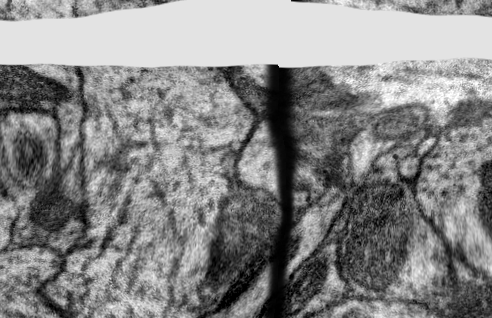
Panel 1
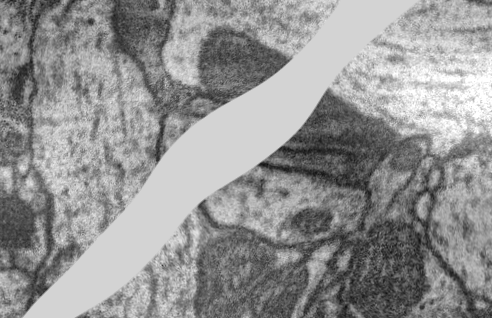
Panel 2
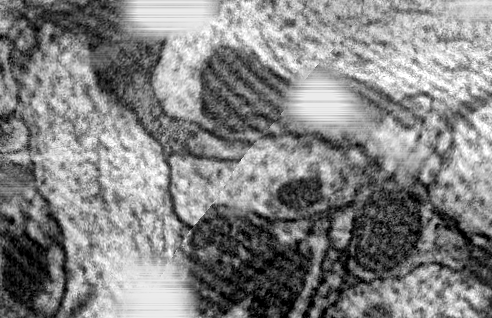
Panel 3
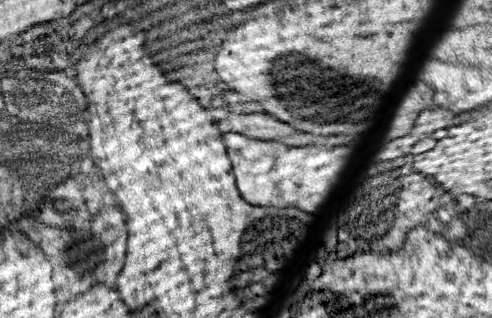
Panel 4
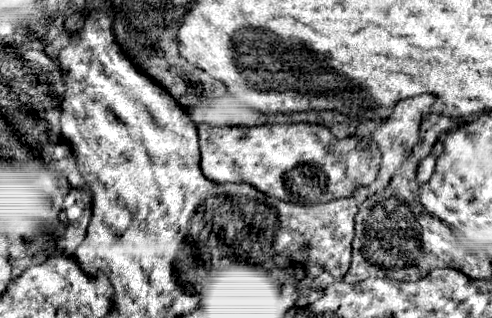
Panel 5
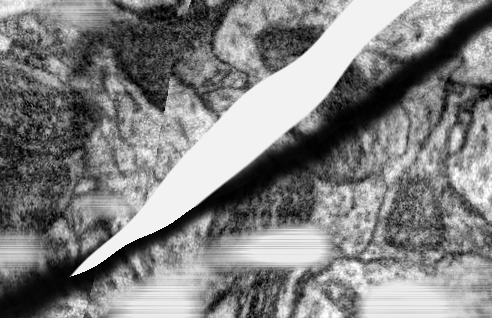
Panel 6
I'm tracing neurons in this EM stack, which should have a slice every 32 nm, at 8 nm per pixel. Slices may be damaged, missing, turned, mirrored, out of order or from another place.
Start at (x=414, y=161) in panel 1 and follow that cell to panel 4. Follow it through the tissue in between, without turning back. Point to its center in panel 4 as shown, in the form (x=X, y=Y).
(x=426, y=144)

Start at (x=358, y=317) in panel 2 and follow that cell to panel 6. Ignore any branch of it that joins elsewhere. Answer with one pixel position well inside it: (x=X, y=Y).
(x=412, y=229)

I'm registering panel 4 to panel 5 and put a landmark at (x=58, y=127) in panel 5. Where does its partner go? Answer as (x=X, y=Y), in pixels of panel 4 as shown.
(x=90, y=141)

